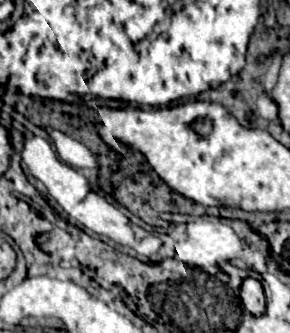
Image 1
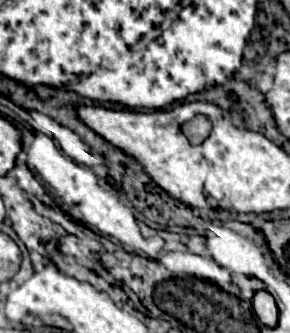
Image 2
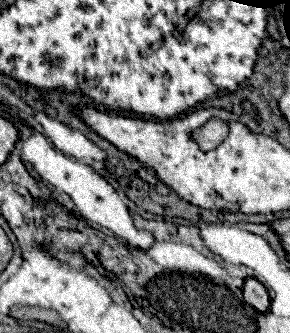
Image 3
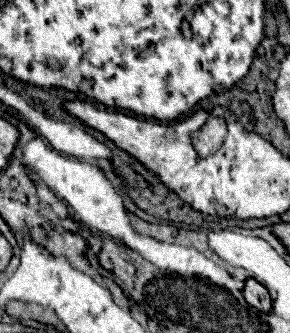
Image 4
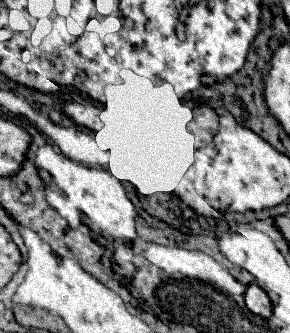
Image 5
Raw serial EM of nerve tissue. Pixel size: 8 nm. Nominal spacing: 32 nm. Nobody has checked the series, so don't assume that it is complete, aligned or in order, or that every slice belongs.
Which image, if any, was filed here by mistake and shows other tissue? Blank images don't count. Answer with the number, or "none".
none

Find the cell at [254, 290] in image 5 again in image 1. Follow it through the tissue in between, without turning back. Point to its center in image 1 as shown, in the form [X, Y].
[253, 297]

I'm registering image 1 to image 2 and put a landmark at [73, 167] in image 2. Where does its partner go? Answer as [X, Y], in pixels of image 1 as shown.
[69, 169]

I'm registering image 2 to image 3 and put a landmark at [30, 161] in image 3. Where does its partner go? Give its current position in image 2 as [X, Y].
[38, 168]

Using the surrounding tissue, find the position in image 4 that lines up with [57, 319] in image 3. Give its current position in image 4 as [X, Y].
[55, 318]

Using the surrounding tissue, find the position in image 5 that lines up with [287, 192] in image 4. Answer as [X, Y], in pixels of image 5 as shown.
[287, 184]

